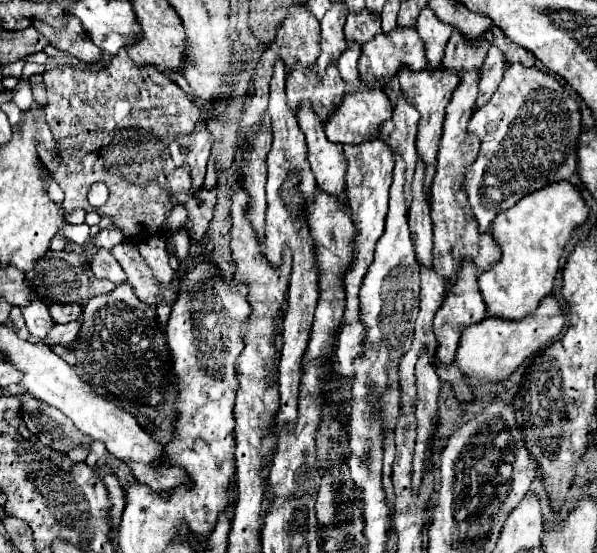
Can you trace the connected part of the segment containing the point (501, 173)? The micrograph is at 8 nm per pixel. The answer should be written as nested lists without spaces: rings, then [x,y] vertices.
[[[520,63],[504,71],[504,79],[490,103],[476,109],[468,125],[468,133],[480,139],[480,151],[464,175],[462,189],[480,233],[486,233],[496,215],[508,211],[524,195],[570,179],[576,173],[580,121],[578,97],[562,77]]]

